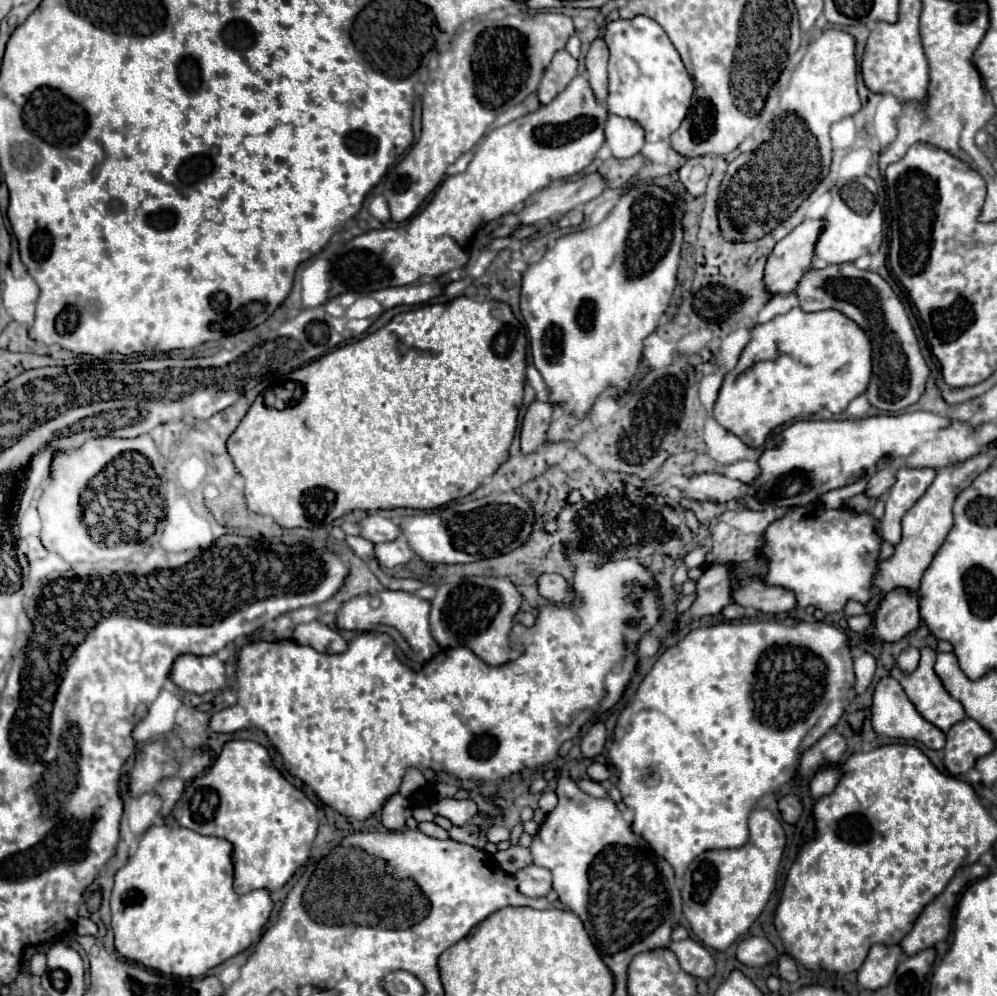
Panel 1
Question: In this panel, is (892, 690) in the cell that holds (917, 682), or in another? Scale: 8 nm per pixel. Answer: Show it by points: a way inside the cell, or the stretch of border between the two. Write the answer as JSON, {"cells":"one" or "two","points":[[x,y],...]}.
{"cells":"two","points":[[891,676],[900,682],[900,685],[905,689],[906,695],[918,710],[918,713],[945,734]]}

